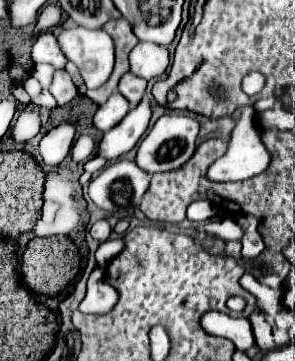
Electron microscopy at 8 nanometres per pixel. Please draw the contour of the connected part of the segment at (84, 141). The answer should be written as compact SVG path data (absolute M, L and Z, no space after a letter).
M83 135L83 137L79 137L75 141L73 151L71 151L71 157L75 161L87 161L89 155L91 155L91 151L93 151L93 139L89 135Z

